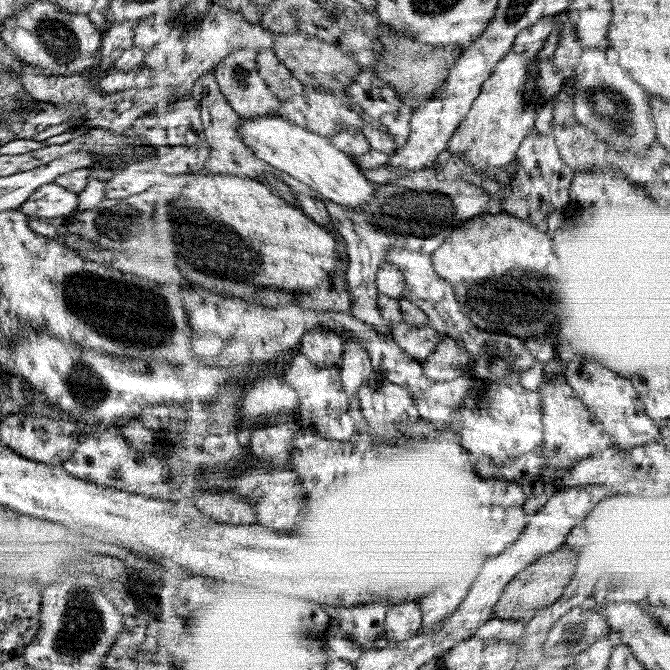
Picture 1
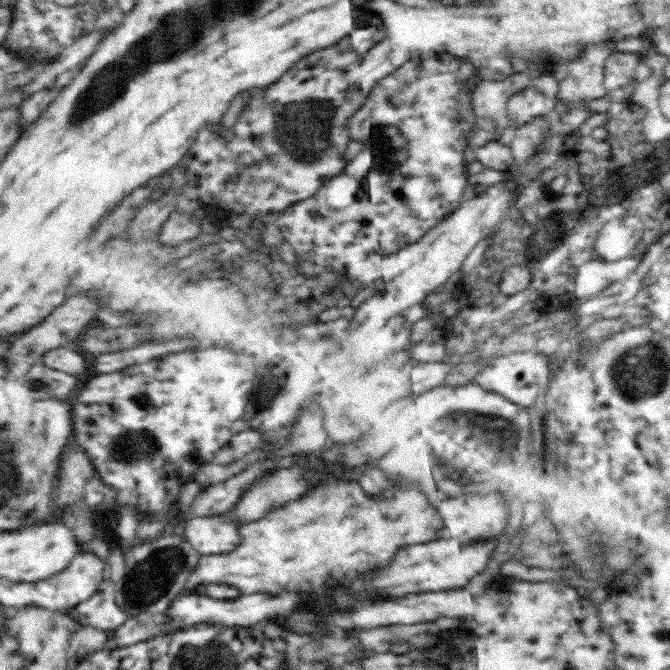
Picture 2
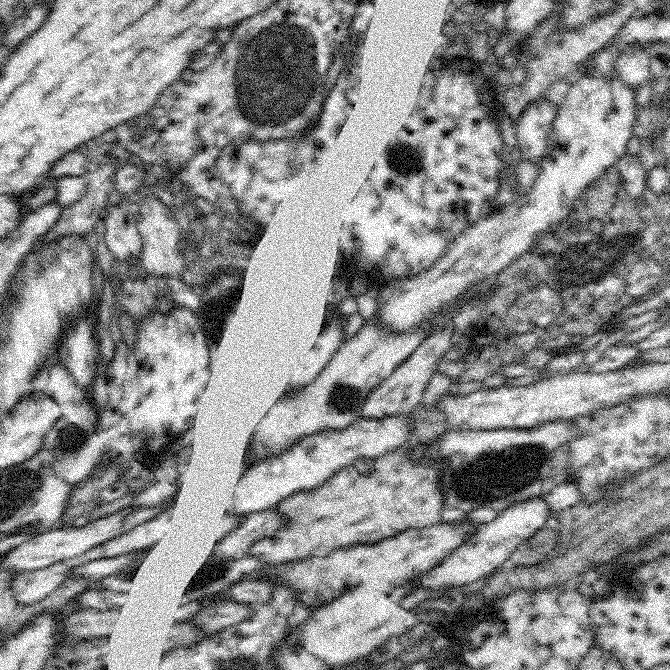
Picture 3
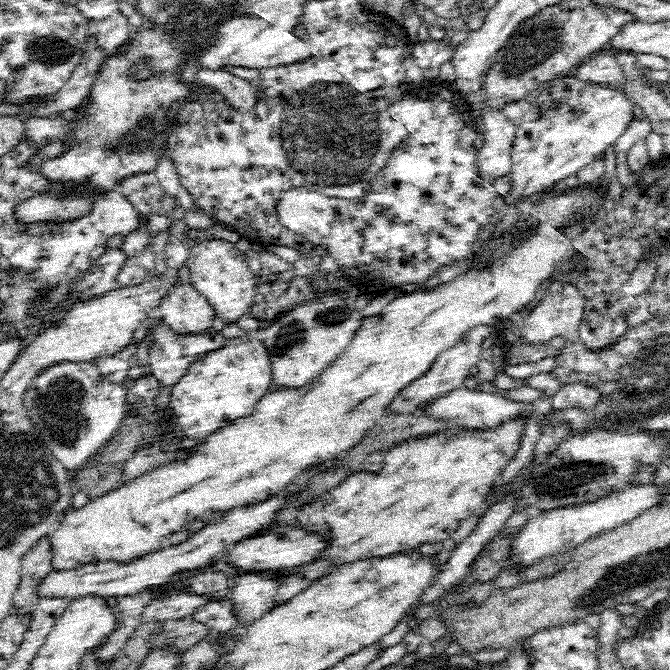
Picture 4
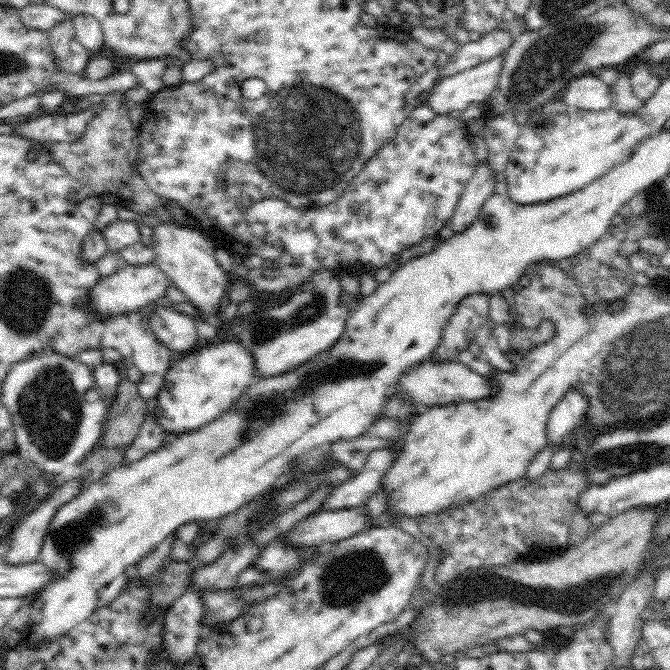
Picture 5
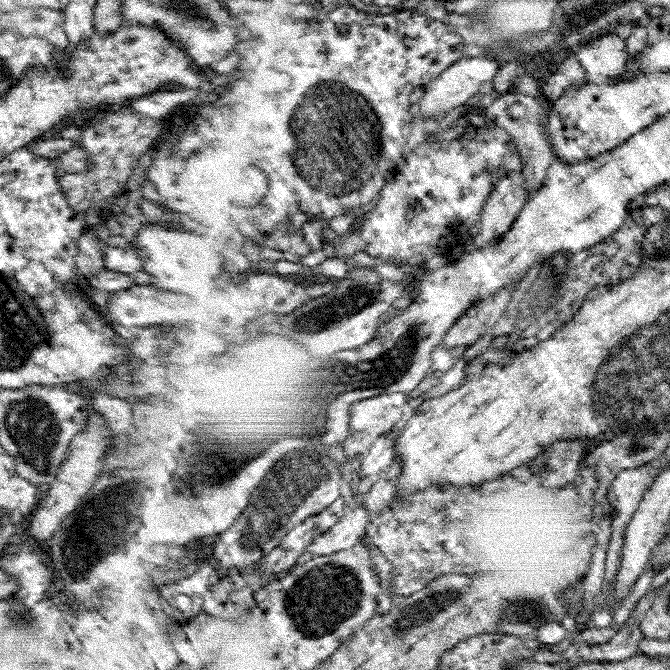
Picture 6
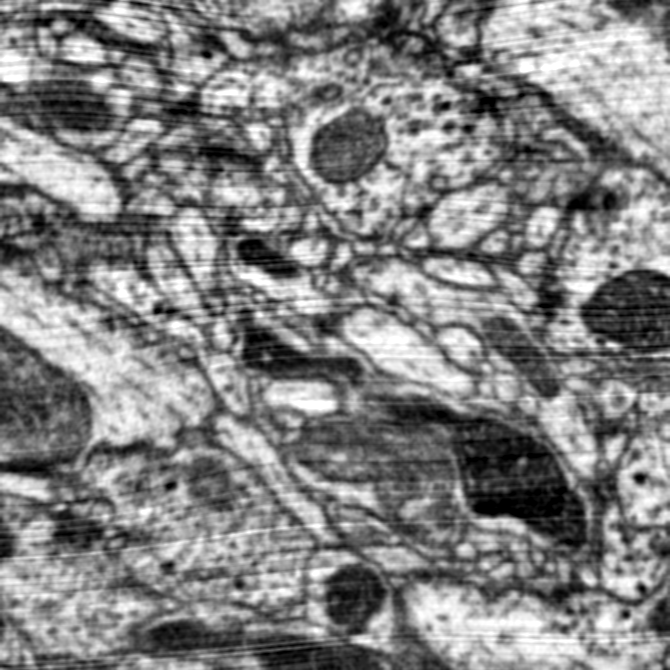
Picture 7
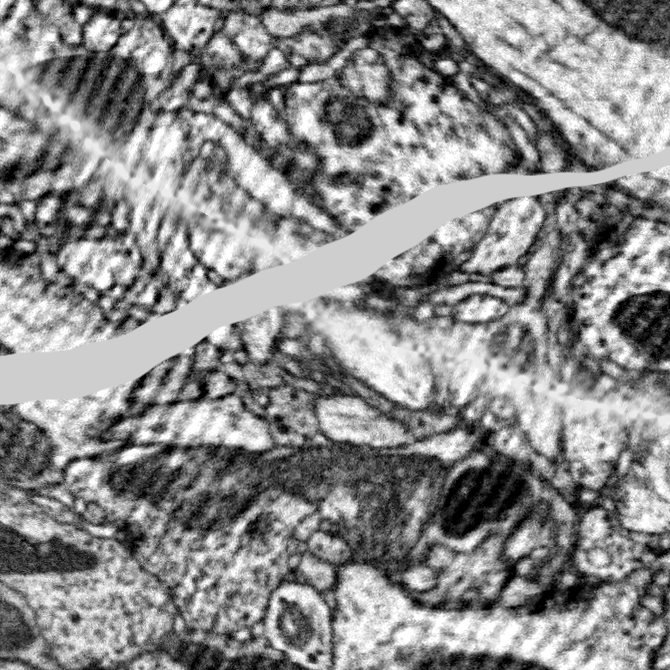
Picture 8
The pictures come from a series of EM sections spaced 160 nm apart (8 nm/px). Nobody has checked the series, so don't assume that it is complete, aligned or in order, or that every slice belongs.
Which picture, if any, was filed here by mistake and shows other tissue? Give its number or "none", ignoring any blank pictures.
1

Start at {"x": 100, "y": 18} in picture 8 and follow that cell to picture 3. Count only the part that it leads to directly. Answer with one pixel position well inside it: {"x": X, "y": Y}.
{"x": 633, "y": 67}

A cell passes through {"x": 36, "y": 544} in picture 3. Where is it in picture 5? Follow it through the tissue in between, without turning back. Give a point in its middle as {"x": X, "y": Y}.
{"x": 289, "y": 422}

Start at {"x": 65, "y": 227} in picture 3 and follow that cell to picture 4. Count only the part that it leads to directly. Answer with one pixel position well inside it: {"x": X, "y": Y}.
{"x": 140, "y": 268}

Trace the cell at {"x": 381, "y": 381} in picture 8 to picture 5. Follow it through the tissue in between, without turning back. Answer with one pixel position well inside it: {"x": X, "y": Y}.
{"x": 195, "y": 392}

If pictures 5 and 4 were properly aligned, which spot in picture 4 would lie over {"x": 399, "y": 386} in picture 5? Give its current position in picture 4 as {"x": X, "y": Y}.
{"x": 388, "y": 415}

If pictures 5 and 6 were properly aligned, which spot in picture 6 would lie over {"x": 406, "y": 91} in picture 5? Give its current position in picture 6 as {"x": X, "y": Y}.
{"x": 419, "y": 75}

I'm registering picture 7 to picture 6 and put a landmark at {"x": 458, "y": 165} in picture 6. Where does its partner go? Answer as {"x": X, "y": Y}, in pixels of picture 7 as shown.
{"x": 230, "y": 171}

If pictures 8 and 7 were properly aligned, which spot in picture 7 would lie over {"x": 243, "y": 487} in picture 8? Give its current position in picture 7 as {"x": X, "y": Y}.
{"x": 241, "y": 477}

